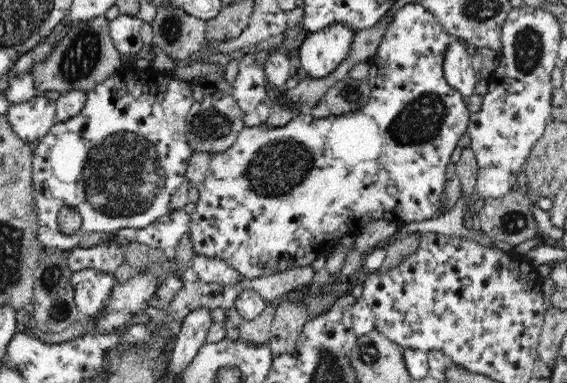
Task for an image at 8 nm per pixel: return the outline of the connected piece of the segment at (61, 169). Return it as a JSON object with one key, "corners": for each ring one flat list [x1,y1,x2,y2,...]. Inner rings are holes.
{"corners":[[121,66,114,76,107,77,107,80,102,84,96,85,95,88,87,92,88,98,85,107,77,116,73,116,70,120,64,122,56,122,46,136,32,144,32,187,38,216,38,239,46,250,73,249,78,246,81,233,109,232,115,234,115,232,122,230,142,229,170,212,171,196,183,184,191,155,194,152,186,136,186,117,194,104,190,83,173,79,170,72,152,66,148,68],[67,207,73,207,81,213,82,225,80,232,68,235,57,228,56,217,63,208]]}

